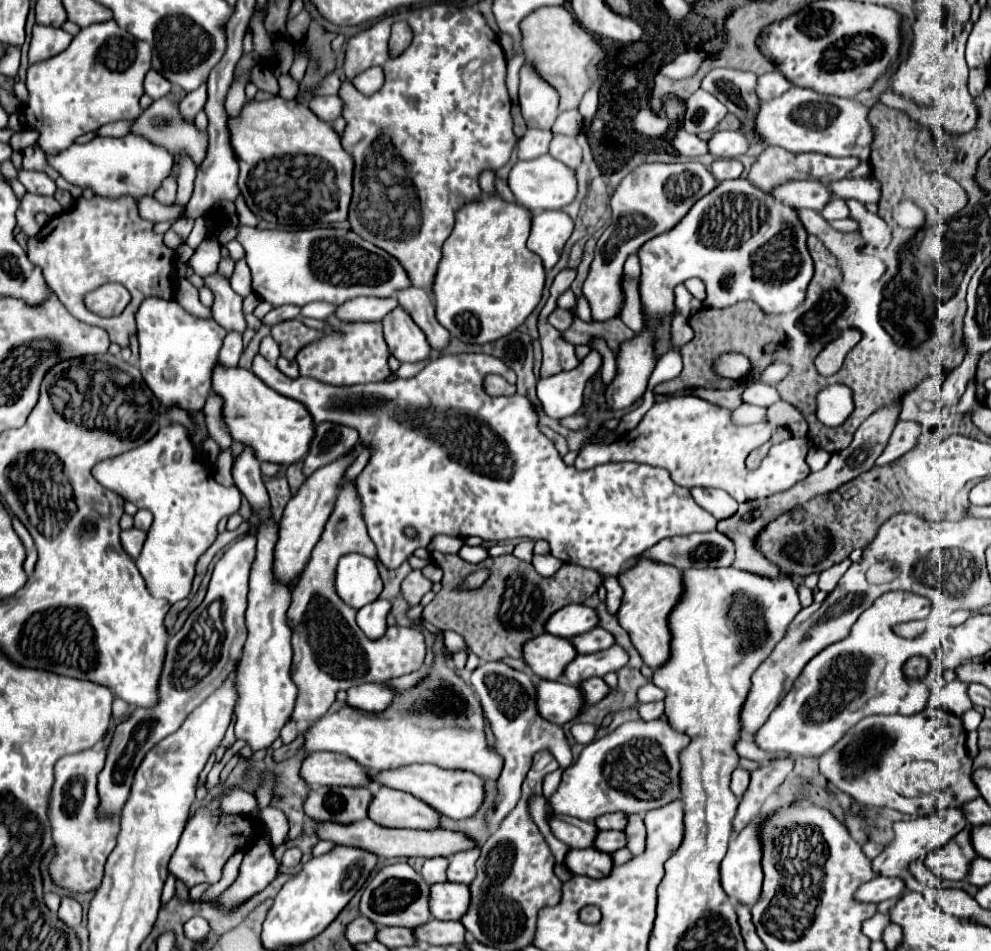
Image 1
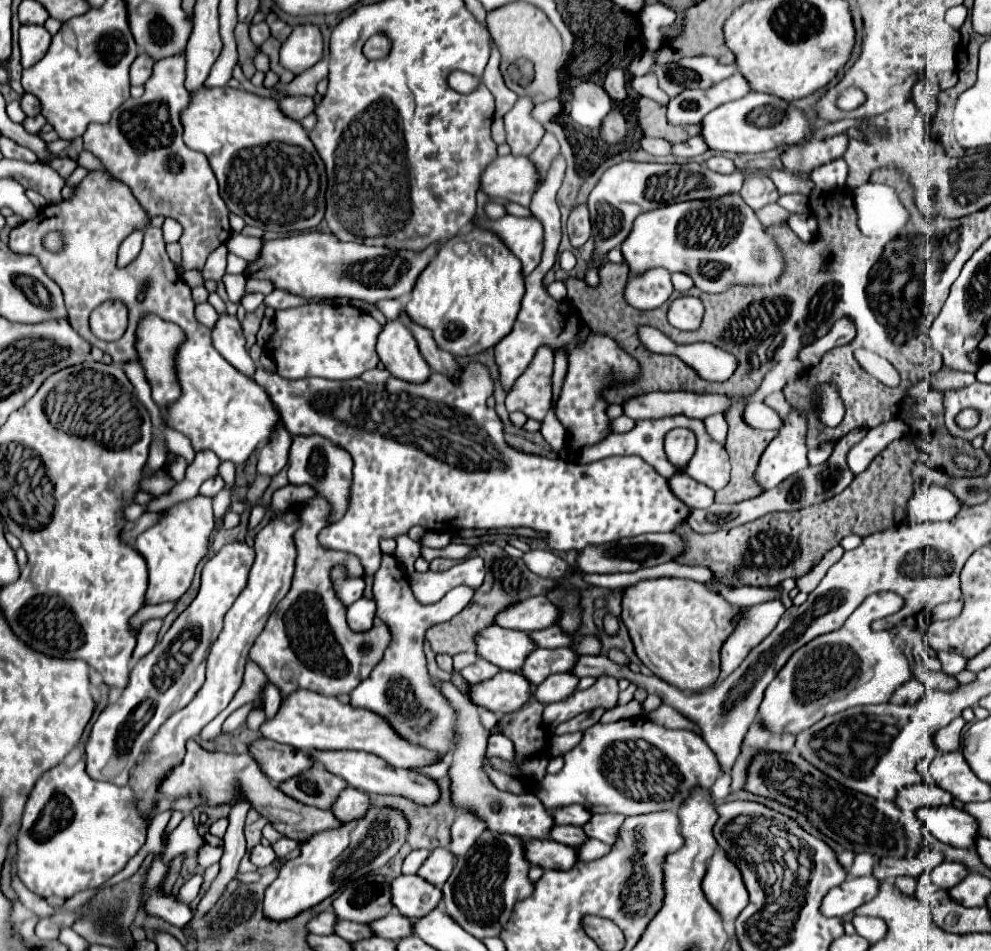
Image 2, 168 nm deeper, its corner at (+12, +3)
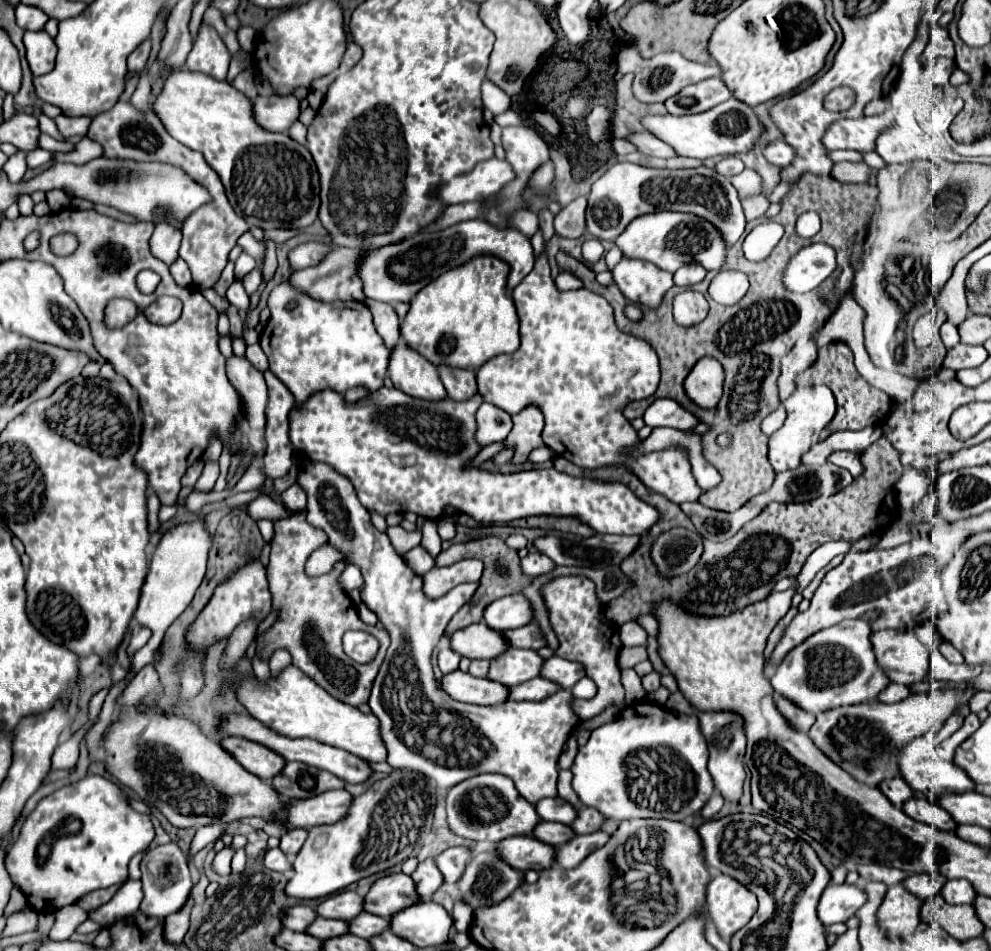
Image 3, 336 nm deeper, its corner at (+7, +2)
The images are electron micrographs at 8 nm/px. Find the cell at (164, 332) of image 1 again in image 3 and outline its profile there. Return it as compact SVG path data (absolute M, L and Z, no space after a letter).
M148 488L148 522L150 522L150 530L158 530L158 518L156 518L156 512L160 508L160 502L158 502L158 496L152 488Z

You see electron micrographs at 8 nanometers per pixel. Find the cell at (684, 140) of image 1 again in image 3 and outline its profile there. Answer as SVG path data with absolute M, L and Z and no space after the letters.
M614 138L614 140L612 140L612 150L614 150L618 156L626 156L626 154L630 154L630 152L638 152L638 148L636 148L632 142L628 142L626 138Z

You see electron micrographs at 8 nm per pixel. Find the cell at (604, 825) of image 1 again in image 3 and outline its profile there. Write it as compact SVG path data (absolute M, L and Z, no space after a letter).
M560 796L540 800L540 804L536 804L536 812L540 812L542 820L552 820L562 824L572 824L572 820L576 820L578 816L578 810Z

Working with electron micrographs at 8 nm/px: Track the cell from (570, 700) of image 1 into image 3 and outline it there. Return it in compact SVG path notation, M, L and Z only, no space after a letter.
M452 672L446 674L440 682L444 692L448 692L454 700L466 702L466 704L480 704L480 706L494 706L504 704L510 696L510 688L488 680L488 678L476 678L466 672Z

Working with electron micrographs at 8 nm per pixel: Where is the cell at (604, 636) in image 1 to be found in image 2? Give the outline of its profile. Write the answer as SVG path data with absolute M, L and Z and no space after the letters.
M547 627L543 631L531 631L527 633L531 635L531 641L537 645L537 647L547 647L547 649L555 649L555 647L569 647L573 637L565 635L559 627Z

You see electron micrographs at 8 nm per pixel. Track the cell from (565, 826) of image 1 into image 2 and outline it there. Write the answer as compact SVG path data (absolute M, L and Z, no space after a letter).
M441 683L441 693L449 699L449 703L455 707L455 735L457 743L453 749L453 763L449 767L449 779L451 779L451 803L457 809L471 811L475 817L483 819L485 827L495 833L507 833L519 839L547 839L549 829L555 825L551 813L539 803L539 799L533 793L509 793L501 791L493 785L489 775L483 769L485 753L487 753L487 737L491 731L487 731L479 721L479 709L453 685L453 683Z

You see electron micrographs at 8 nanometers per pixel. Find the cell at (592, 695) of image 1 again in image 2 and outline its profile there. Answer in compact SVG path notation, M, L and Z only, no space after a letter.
M557 673L557 675L551 675L549 679L545 679L543 683L539 683L535 687L535 699L549 705L549 703L555 703L555 701L563 701L567 699L575 687L577 687L577 677L571 675L571 673Z

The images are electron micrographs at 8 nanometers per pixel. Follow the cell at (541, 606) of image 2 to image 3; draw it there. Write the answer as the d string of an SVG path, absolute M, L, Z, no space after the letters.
M522 594L504 596L486 608L484 622L498 632L522 628L522 626L534 622L534 608L532 608L530 600Z

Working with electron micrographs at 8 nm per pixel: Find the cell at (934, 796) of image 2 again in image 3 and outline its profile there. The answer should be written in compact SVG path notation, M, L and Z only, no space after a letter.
M888 780L886 784L880 784L880 790L890 798L890 802L894 806L902 806L906 800L910 800L914 796L914 790L904 784L904 780Z

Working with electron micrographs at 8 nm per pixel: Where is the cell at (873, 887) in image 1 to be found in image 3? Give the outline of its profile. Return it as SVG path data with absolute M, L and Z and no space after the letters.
M830 884L818 904L818 918L824 926L846 922L868 900L868 894L858 884Z

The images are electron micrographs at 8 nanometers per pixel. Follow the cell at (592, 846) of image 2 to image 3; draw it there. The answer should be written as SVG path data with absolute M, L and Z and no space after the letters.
M592 832L584 836L574 836L568 844L556 848L556 864L562 868L576 868L584 858L588 858L594 850L602 848L608 842L608 834Z

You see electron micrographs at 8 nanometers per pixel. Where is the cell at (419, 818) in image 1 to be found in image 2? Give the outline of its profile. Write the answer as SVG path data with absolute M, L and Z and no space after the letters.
M347 787L343 789L343 793L339 793L339 799L335 799L335 807L331 809L331 813L341 823L347 823L365 815L367 809L369 809L369 795L363 791L355 791L353 787Z

